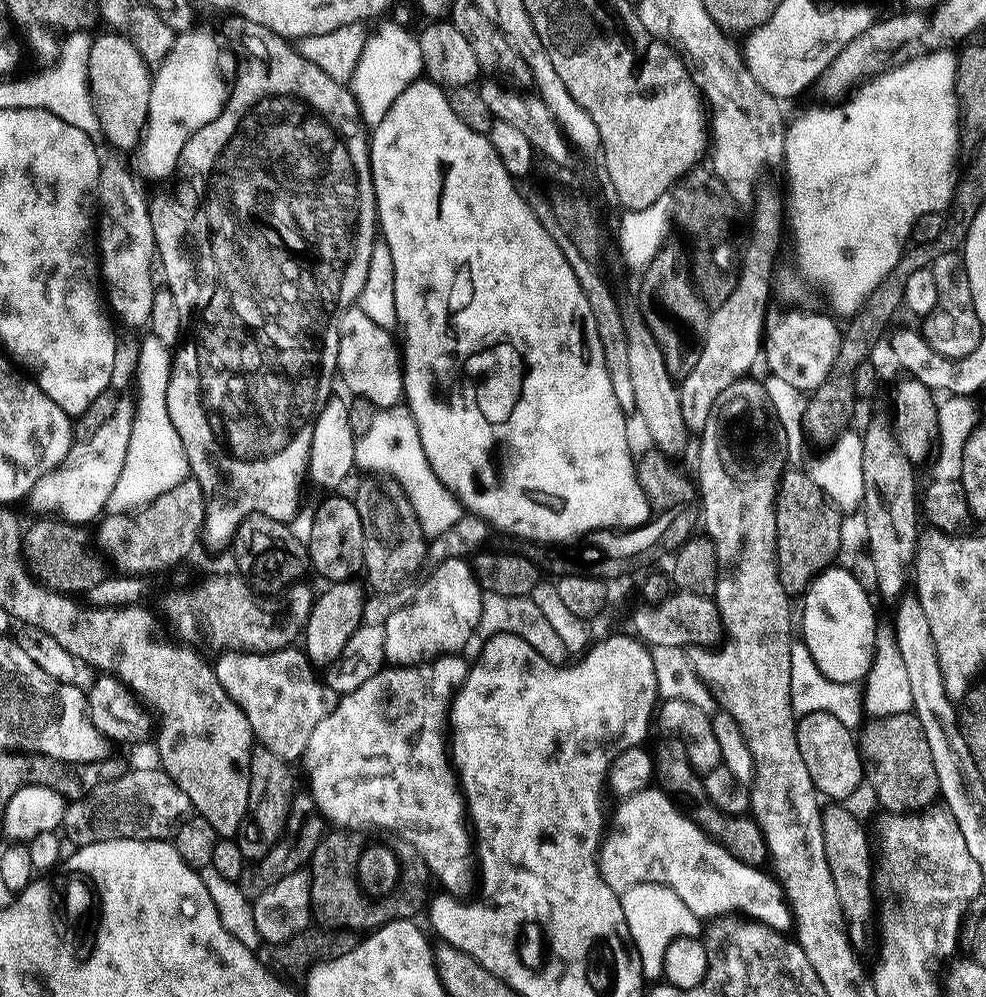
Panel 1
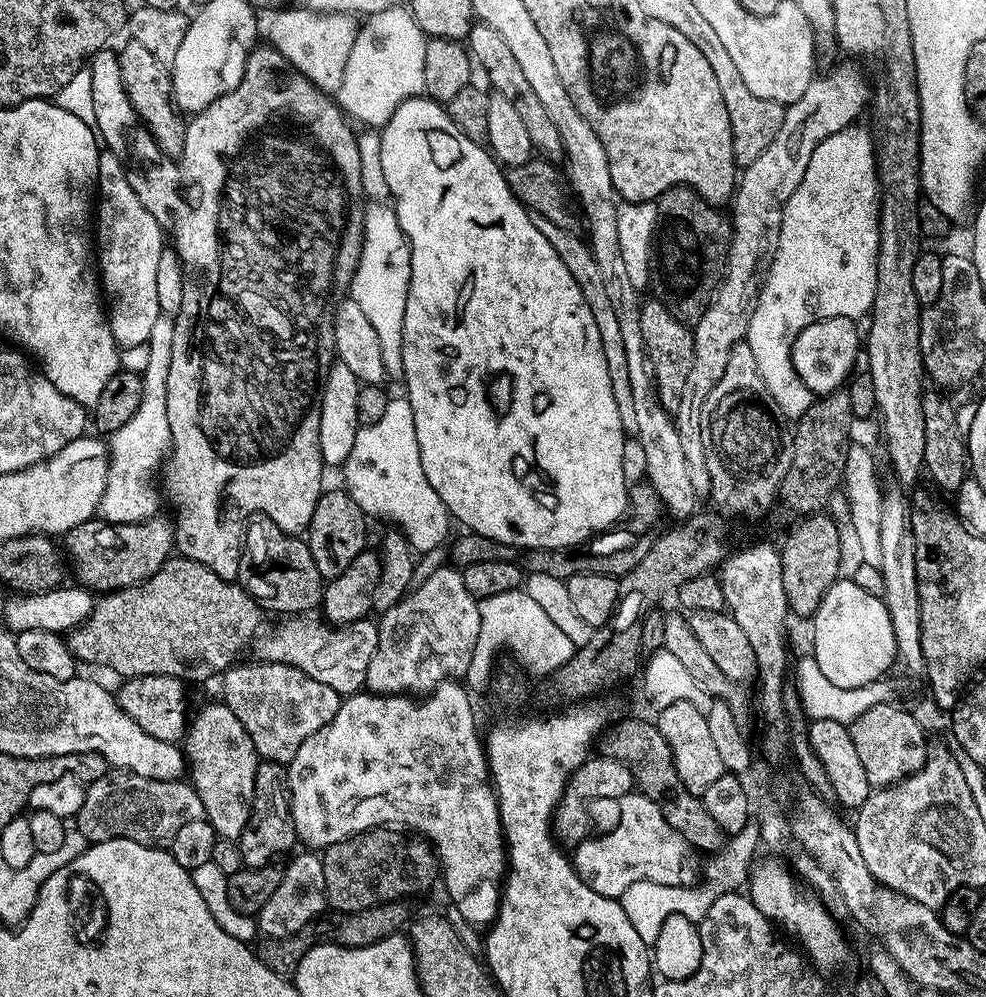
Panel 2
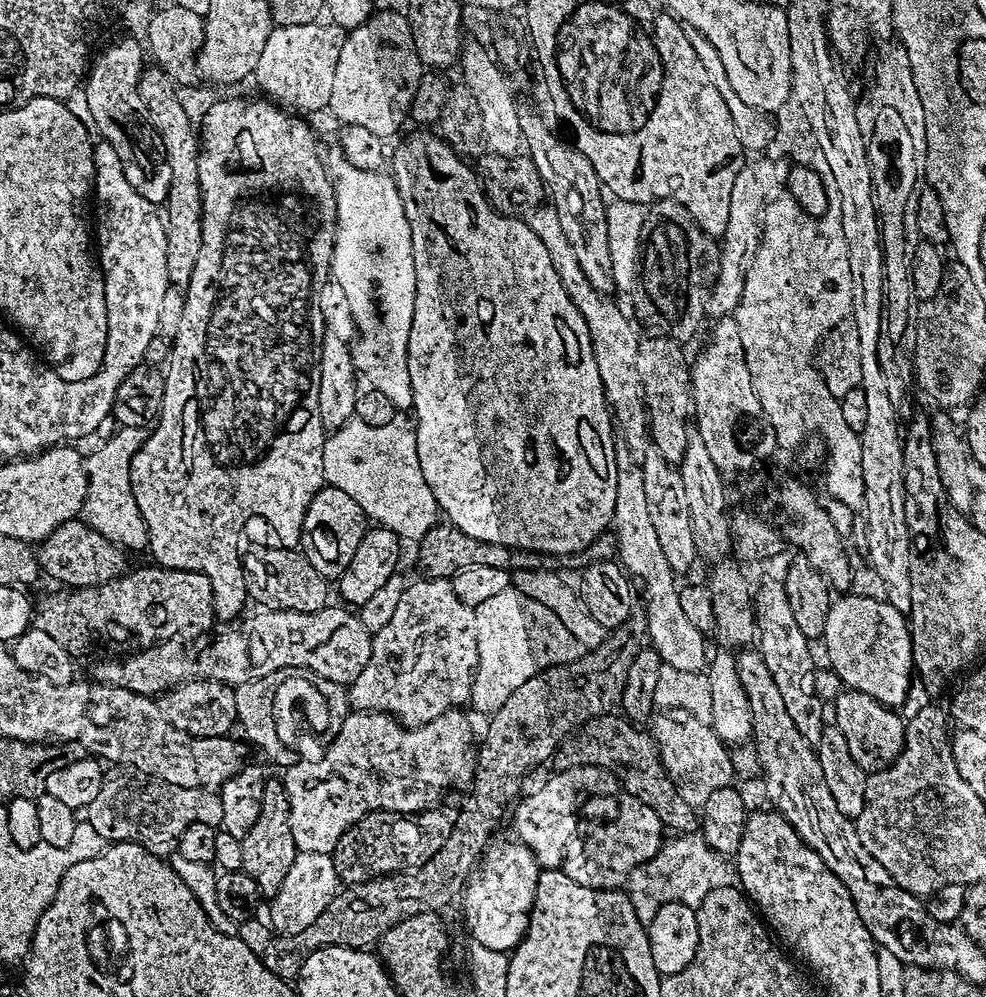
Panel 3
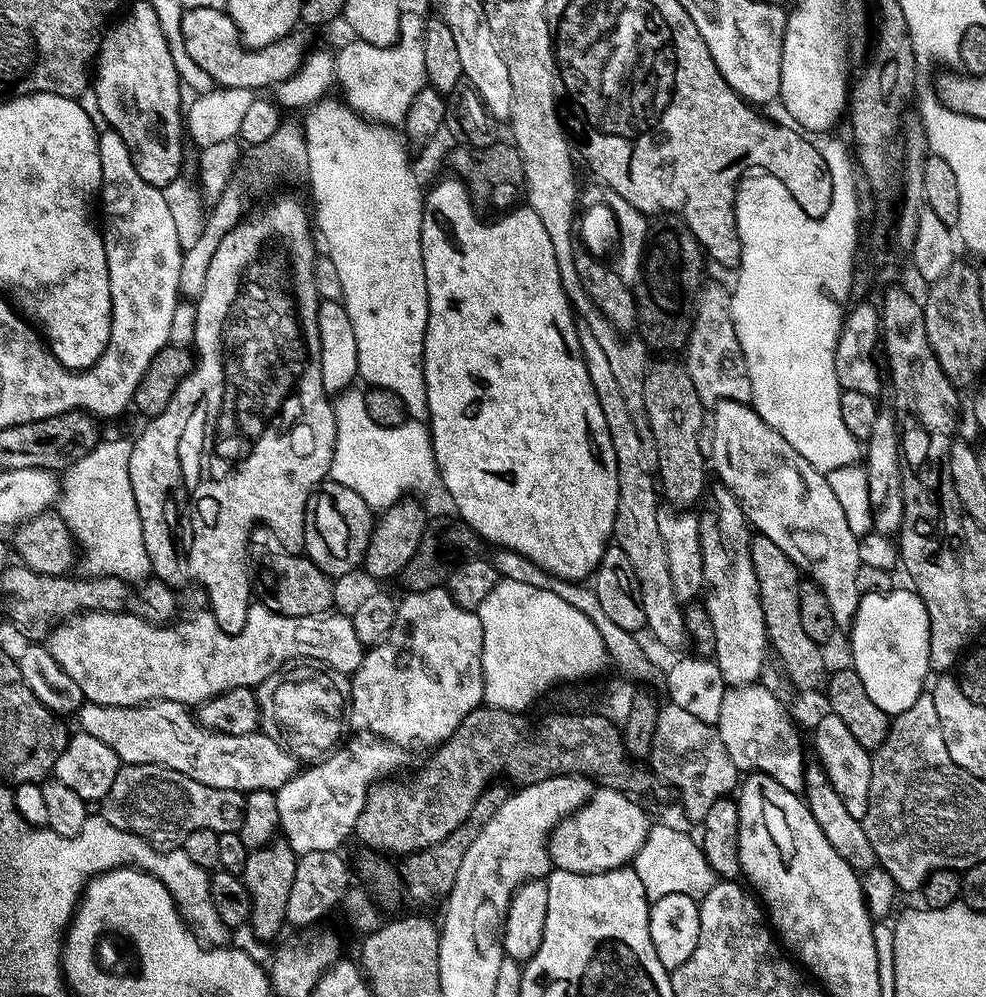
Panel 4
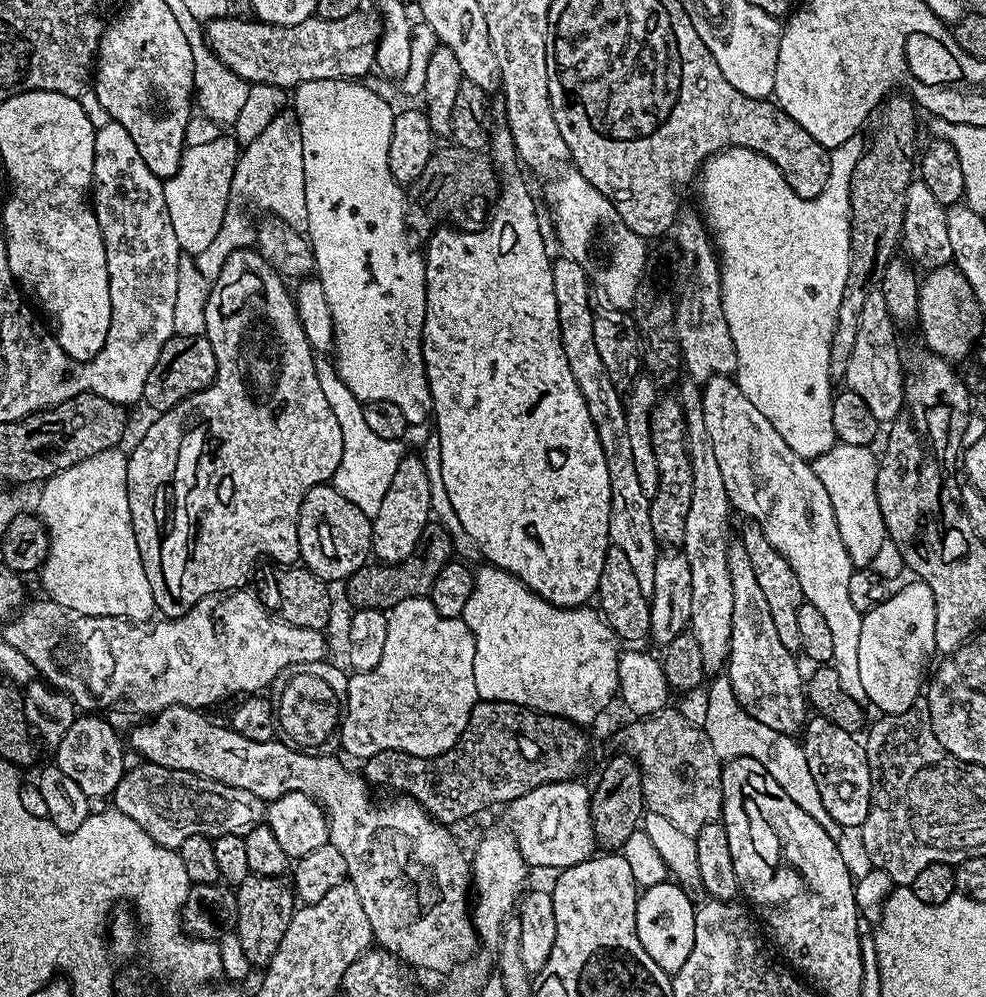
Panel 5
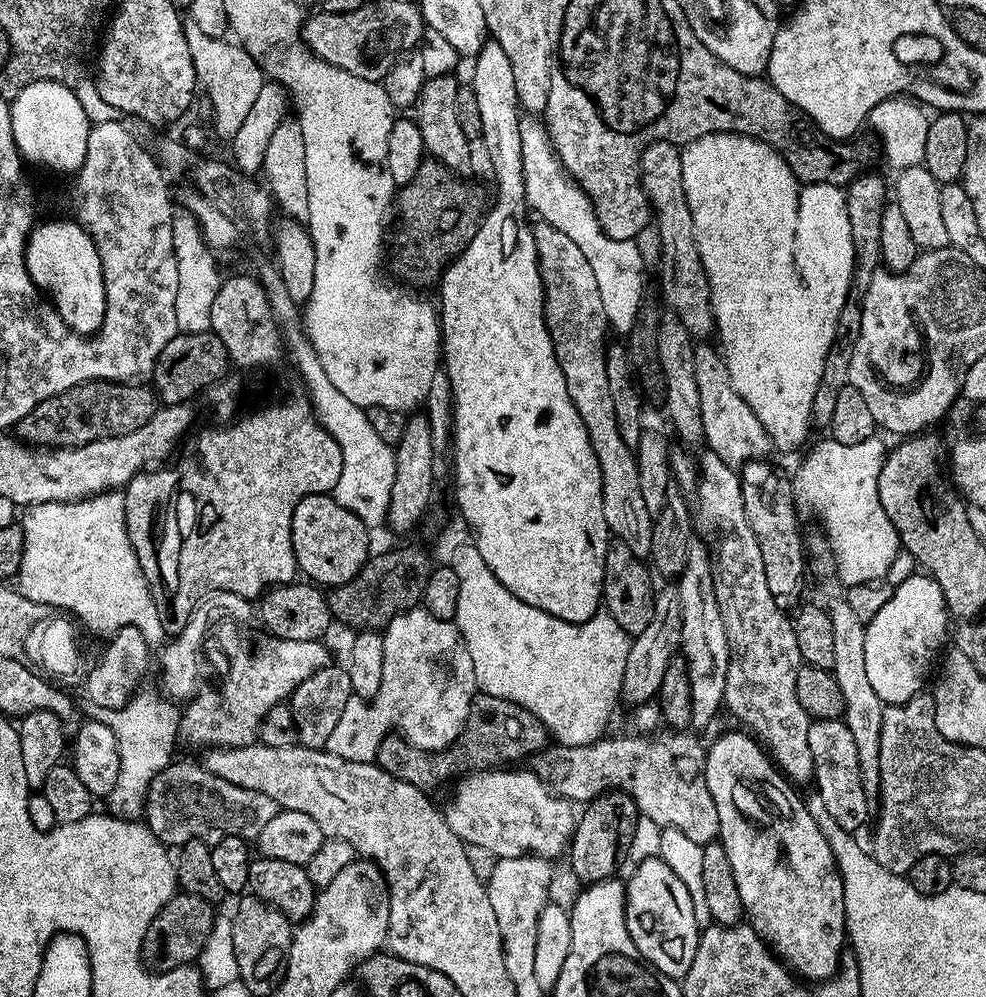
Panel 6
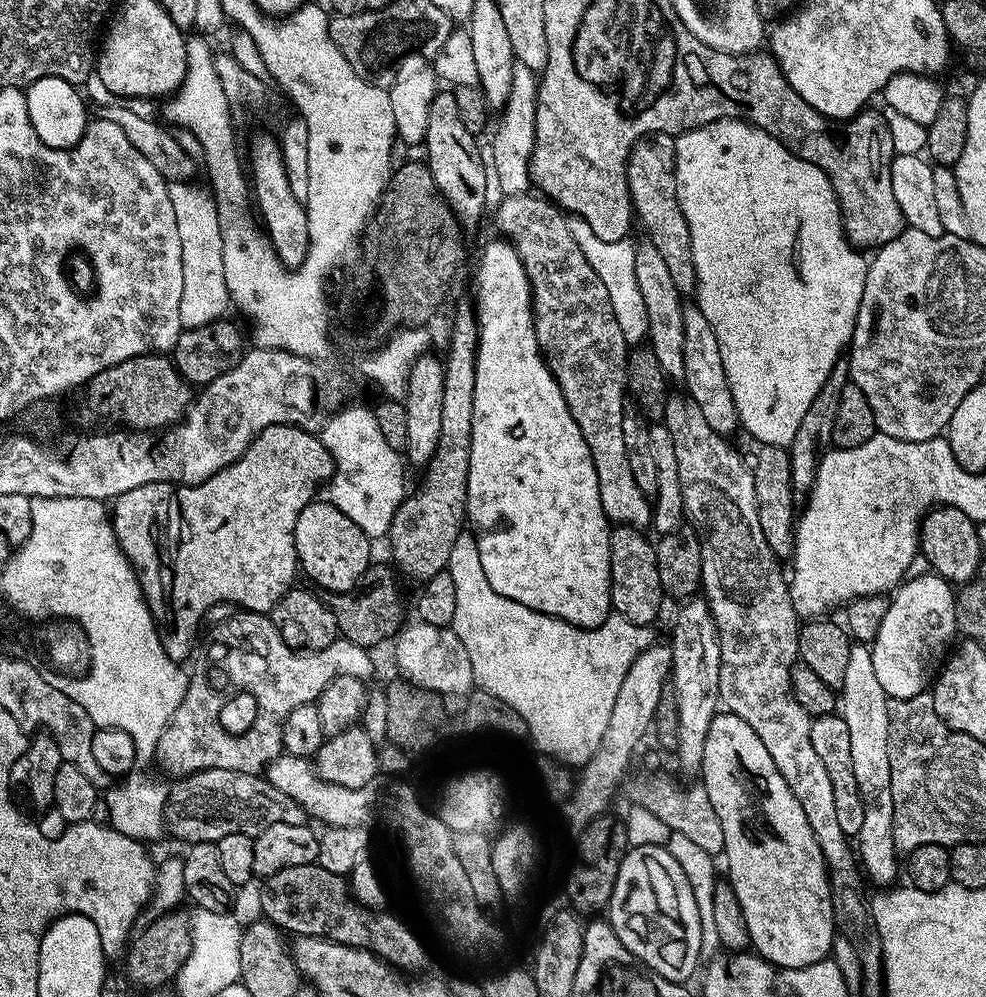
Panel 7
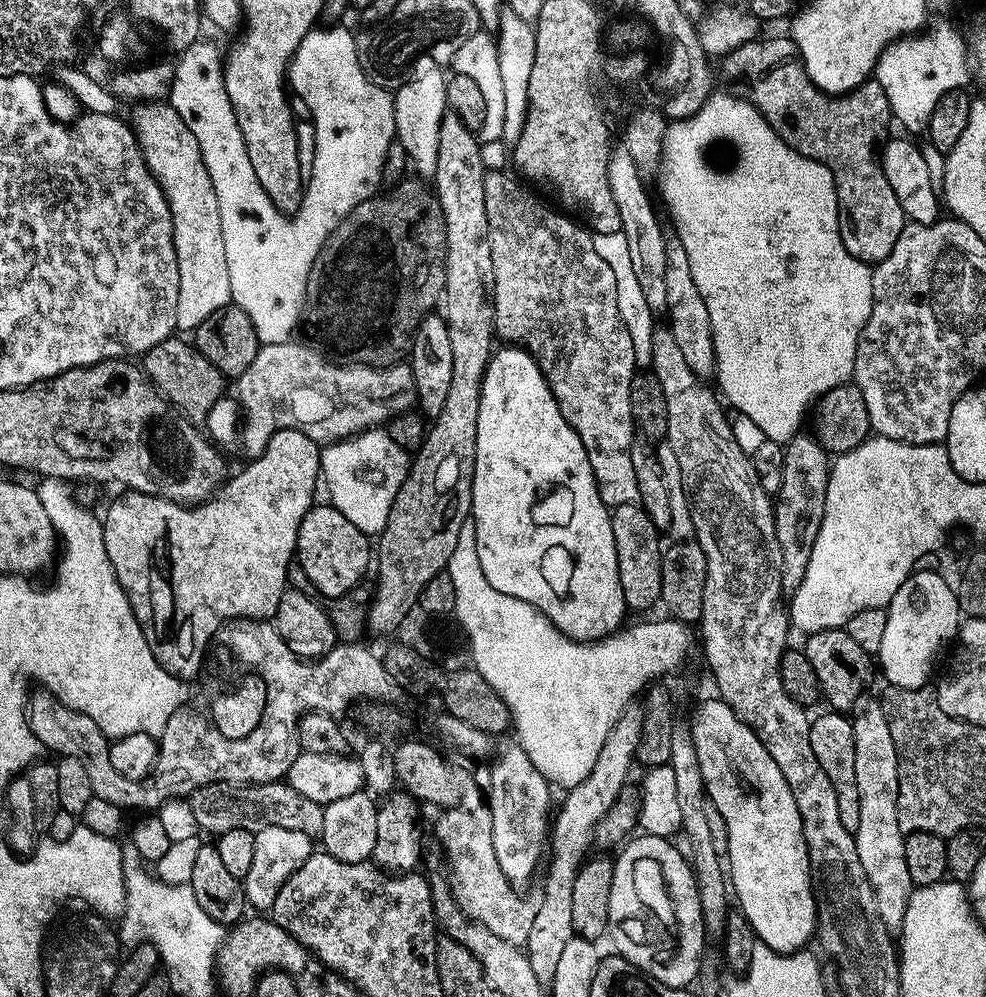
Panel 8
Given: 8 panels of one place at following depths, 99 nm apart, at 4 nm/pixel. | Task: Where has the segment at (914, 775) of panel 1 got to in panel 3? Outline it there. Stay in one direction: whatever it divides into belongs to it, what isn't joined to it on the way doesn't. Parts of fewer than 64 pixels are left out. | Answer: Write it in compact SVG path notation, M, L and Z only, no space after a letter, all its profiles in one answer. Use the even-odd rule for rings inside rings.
M845 687L835 696L834 705L834 727L842 730L842 738L846 738L846 746L854 757L854 762L858 762L858 766L862 766L866 774L889 768L904 745L904 716L895 707L878 702L873 696L859 692L857 688Z

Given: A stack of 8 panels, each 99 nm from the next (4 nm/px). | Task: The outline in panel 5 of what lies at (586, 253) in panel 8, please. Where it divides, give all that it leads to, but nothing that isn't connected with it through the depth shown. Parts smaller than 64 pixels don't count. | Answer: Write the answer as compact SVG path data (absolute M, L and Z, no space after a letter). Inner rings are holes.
M553 259L554 298L558 302L562 346L566 350L566 362L570 362L574 382L578 382L580 393L583 394L586 406L590 410L594 430L598 430L598 442L602 442L602 450L606 454L606 470L610 470L608 539L611 547L622 550L622 554L626 554L634 575L638 577L638 586L642 586L642 594L651 597L654 590L654 566L658 555L658 545L654 538L654 530L650 530L650 506L648 505L650 498L638 482L638 473L634 467L634 453L630 450L630 433L626 430L622 393L616 389L614 382L610 382L610 374L606 374L606 366L602 366L598 346L594 343L593 285L590 283L590 276L587 276L584 271L586 271L585 265L578 263L577 260Z

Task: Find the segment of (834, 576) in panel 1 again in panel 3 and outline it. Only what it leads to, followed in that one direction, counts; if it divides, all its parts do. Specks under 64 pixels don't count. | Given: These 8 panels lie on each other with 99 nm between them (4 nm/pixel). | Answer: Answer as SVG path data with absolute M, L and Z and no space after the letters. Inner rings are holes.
M844 594L833 603L830 614L826 618L826 630L822 644L828 647L827 663L840 677L841 685L857 688L873 696L878 702L889 706L900 706L907 696L907 690L913 680L912 666L912 634L905 613L899 612L887 600L862 598Z

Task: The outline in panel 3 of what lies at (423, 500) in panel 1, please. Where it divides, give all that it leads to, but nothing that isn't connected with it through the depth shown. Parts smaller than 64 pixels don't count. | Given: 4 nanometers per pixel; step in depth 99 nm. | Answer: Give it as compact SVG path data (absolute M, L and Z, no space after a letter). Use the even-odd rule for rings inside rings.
M357 418L346 421L325 439L322 470L331 487L346 490L369 521L390 529L401 541L419 542L438 522L436 499L426 478L422 478L411 423L368 426Z

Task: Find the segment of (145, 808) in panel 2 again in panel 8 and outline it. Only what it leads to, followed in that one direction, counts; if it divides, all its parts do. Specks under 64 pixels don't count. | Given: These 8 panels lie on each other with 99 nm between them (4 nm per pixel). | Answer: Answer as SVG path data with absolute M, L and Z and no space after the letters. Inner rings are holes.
M287 782L274 784L207 784L190 797L190 807L200 830L219 834L226 830L250 830L258 833L266 826L282 826L285 830L302 830L316 838L322 830L324 809L298 794Z

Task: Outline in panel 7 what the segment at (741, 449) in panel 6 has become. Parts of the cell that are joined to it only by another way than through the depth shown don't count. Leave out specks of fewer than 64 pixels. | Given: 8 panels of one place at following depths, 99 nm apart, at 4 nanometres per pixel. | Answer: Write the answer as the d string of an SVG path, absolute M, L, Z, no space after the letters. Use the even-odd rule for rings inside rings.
M698 306L685 307L682 322L686 322L686 342L682 342L682 354L686 358L686 370L682 377L682 383L688 387L686 389L687 395L702 410L702 416L706 418L706 422L710 422L710 426L718 435L727 437L728 432L737 431L738 417L734 398L730 394L726 382L726 366L722 366L722 354L718 350L718 338L714 338L714 326L710 326L710 322L706 322L706 314L702 314L702 310Z

